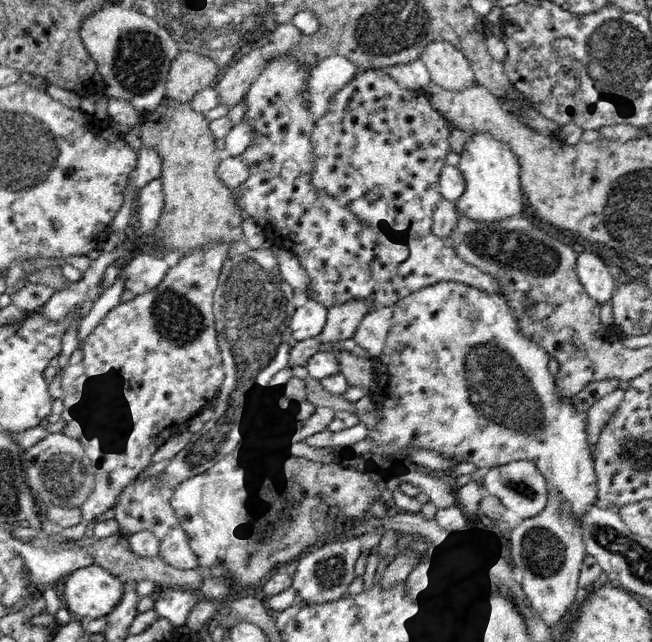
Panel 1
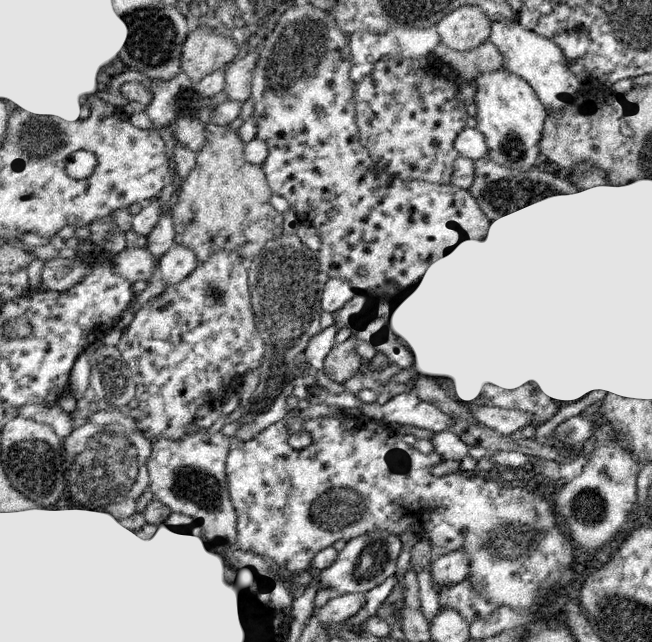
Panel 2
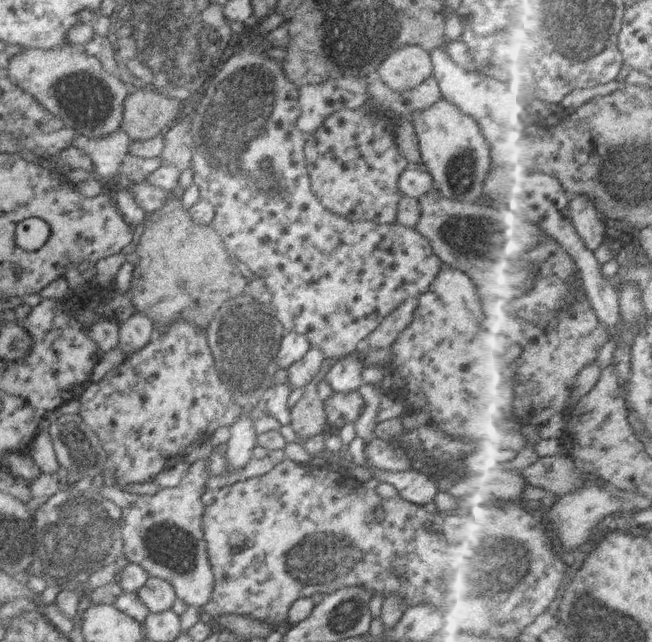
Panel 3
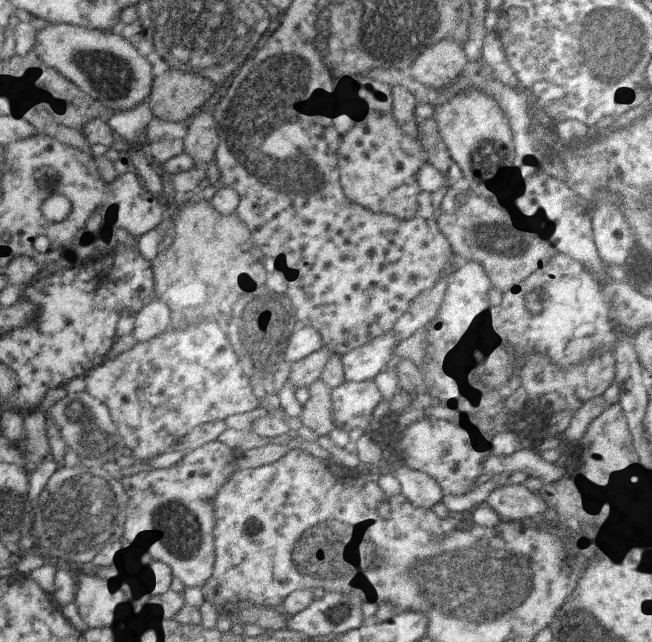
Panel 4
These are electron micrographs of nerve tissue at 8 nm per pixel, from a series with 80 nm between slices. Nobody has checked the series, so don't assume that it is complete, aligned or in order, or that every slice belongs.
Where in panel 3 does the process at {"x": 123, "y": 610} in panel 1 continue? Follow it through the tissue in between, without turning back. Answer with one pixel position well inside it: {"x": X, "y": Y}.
{"x": 165, "y": 628}

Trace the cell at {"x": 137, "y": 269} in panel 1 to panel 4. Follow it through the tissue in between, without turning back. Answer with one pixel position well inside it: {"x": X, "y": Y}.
{"x": 154, "y": 320}

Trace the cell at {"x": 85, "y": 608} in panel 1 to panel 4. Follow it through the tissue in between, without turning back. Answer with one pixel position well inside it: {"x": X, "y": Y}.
{"x": 103, "y": 603}

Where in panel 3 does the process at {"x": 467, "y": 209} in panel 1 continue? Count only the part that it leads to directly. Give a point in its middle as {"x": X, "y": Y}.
{"x": 451, "y": 142}

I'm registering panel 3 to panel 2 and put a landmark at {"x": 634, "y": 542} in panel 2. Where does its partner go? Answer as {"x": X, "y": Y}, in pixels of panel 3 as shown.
{"x": 612, "y": 556}

